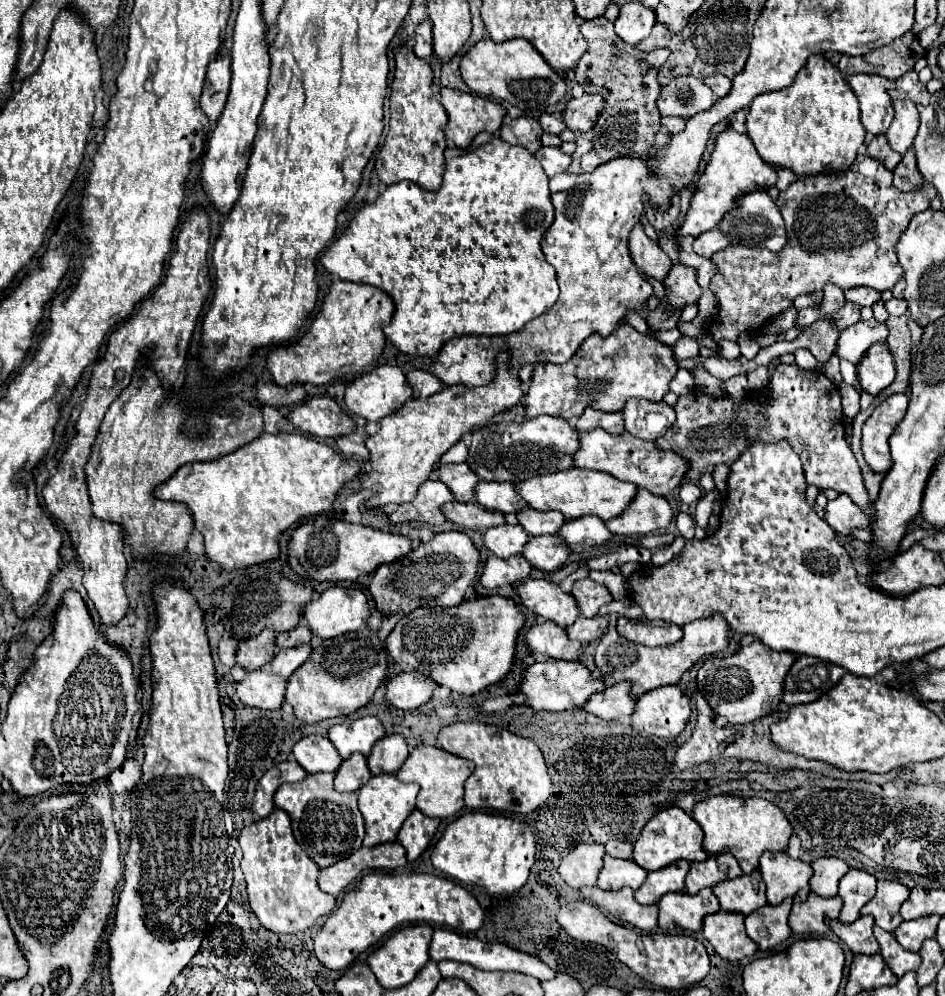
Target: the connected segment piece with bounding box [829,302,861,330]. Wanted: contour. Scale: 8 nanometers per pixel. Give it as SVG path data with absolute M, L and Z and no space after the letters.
M847 302L837 314L833 314L833 316L829 316L829 318L837 324L839 330L843 330L843 328L859 322L859 316L861 316L861 308L859 308L857 304L849 304L849 302Z

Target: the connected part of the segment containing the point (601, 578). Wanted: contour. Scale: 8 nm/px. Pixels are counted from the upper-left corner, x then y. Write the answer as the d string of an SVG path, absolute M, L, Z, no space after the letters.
M591 570L589 578L607 586L607 590L611 592L611 596L615 600L625 600L627 598L627 582L625 582L623 574L617 574L617 572L611 572L611 570L605 570L605 572Z

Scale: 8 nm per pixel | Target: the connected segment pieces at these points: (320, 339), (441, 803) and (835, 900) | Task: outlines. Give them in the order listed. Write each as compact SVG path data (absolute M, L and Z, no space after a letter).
M355 282L331 284L319 314L311 322L311 328L293 344L271 348L267 354L267 368L277 386L293 382L307 384L317 382L317 374L325 374L339 368L363 370L377 360L385 348L383 328L393 318L393 300L379 288L371 288Z
M417 746L409 754L409 758L403 762L403 766L397 770L397 778L401 782L417 782L421 786L419 796L417 796L417 808L421 812L425 812L427 816L435 816L435 818L449 818L465 806L463 784L473 774L473 768L475 768L473 762L453 756L441 748Z
M809 894L805 902L793 898L789 926L795 934L825 934L829 930L827 920L835 920L841 908L843 908L843 900L839 896L821 898Z

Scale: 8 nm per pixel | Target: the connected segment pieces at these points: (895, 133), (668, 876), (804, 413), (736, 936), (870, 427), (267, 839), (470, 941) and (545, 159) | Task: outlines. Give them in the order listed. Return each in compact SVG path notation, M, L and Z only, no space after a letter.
M895 100L893 110L895 110L895 118L893 118L891 126L887 128L885 136L887 136L889 146L895 152L905 154L905 150L911 148L911 144L913 144L913 136L917 134L919 112L917 112L915 104L909 100Z
M681 860L681 864L673 864L673 868L661 868L661 872L649 872L643 886L635 892L635 900L639 904L657 904L669 892L683 892L687 872L689 864L685 864L685 860Z
M781 364L773 372L771 388L773 392L765 404L761 404L757 398L745 398L737 406L729 396L715 400L701 388L695 388L693 392L679 396L679 402L673 406L677 420L663 438L655 440L655 446L677 452L681 458L685 458L689 464L685 478L697 482L705 472L711 472L715 464L733 464L733 460L747 450L745 438L749 436L769 442L787 440L801 458L807 484L815 484L823 490L833 488L839 494L847 494L865 514L871 512L873 502L869 502L857 460L845 442L841 396L835 384L823 372Z
M721 910L705 916L703 936L727 962L739 962L757 952L757 946L745 934L743 920L745 916L729 916L729 912Z
M893 394L889 400L883 400L873 414L867 418L863 426L863 454L867 464L875 470L885 474L891 468L891 454L889 454L889 436L899 424L899 420L907 412L909 398L905 394Z
M275 808L267 818L243 828L237 840L243 848L241 870L247 882L249 906L267 930L277 934L295 934L313 928L321 916L333 912L337 900L335 896L319 890L319 868L295 842L291 818L285 810Z
M437 928L433 932L433 940L431 940L431 946L429 946L429 956L435 962L441 962L441 960L457 960L457 962L465 962L465 964L471 964L471 966L481 968L481 970L509 970L509 972L529 974L529 976L533 976L537 980L551 980L555 976L555 970L551 970L537 956L531 956L531 954L513 950L513 948L509 948L505 944L499 944L499 942L489 944L489 942L481 942L477 938L461 936L457 932L445 930L445 928Z
M541 146L535 152L535 158L541 162L541 166L549 178L559 172L565 172L567 166L571 164L571 156L563 154L561 148L551 148L551 146Z

